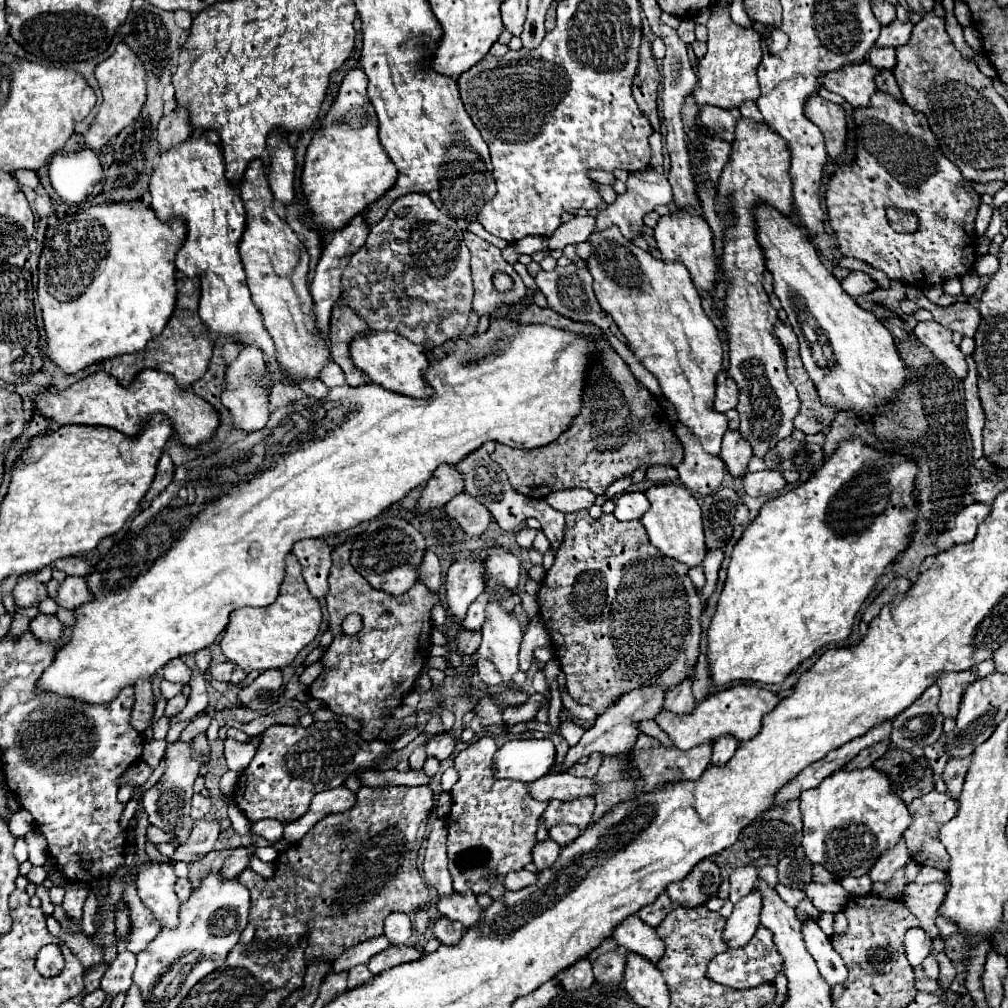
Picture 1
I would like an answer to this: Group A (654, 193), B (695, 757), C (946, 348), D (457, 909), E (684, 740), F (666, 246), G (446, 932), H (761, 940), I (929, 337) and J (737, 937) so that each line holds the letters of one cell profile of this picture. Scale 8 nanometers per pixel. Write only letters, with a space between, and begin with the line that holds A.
A
B
C I
D
E
F
G
H
J

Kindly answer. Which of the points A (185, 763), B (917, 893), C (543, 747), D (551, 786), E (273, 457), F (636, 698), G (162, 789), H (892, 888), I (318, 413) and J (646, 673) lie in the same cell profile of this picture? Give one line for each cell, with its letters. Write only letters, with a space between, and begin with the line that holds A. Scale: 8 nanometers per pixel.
A G
B
C
D
E I
F
H
J

